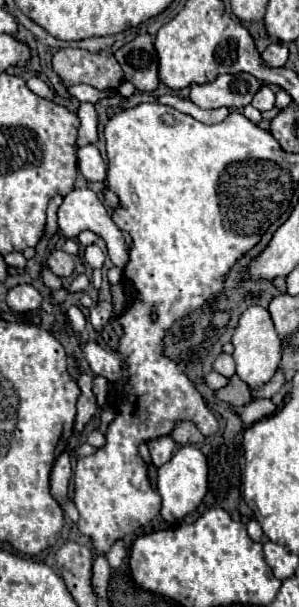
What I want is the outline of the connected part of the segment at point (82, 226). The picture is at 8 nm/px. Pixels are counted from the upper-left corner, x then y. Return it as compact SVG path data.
M84 187L84 189L72 189L60 209L58 209L58 229L64 233L64 237L68 239L76 239L82 231L92 231L96 235L100 235L104 241L106 241L106 246L108 253L110 253L110 259L112 263L118 267L118 269L124 269L126 263L128 263L128 245L126 245L126 239L124 239L124 233L116 227L116 223L112 221L112 217L108 215L104 203L98 199L98 195Z

